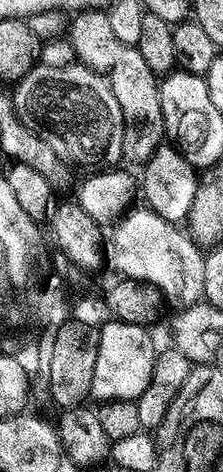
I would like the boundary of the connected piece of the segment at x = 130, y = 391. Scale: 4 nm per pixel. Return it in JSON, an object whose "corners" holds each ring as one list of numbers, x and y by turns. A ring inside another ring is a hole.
{"corners":[[107,321,99,327,97,361,93,368,91,399,139,399,149,385,155,369,157,350,151,340,152,332,141,325,129,325,118,321]]}

